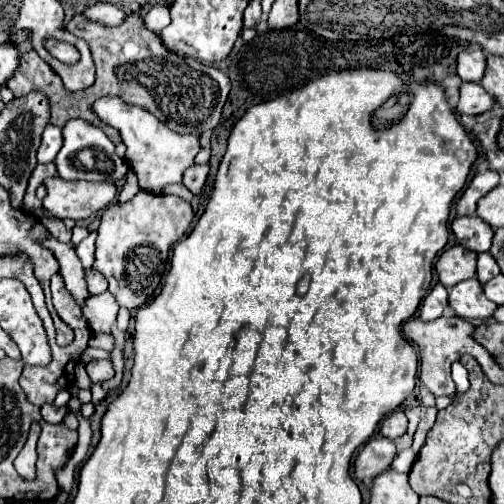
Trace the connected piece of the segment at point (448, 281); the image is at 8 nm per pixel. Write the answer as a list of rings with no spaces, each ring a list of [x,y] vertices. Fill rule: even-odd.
[[[454,245],[454,247],[446,249],[436,263],[440,283],[446,289],[450,289],[464,279],[474,277],[476,275],[476,257],[478,257],[478,253],[468,251],[462,245]]]

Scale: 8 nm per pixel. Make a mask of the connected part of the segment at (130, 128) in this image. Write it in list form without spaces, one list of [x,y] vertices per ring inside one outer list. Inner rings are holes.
[[[100,97],[98,101],[94,101],[92,109],[100,121],[118,129],[122,143],[126,145],[124,159],[128,161],[130,169],[136,173],[140,189],[160,193],[164,185],[182,183],[184,171],[194,165],[194,157],[200,151],[198,137],[182,135],[182,133],[174,133],[166,129],[166,125],[160,125],[160,121],[152,113],[148,113],[148,109],[130,105],[122,101],[120,97]]]

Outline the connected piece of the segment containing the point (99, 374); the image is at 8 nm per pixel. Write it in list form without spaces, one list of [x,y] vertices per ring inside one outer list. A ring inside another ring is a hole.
[[[110,359],[90,361],[86,365],[86,371],[88,371],[88,377],[92,379],[92,383],[102,383],[102,381],[108,381],[114,377],[114,367],[112,367]]]

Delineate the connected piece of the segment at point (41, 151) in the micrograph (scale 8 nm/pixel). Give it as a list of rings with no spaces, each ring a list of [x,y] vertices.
[[[46,125],[42,143],[38,147],[38,163],[52,163],[62,147],[62,129],[56,125]]]

